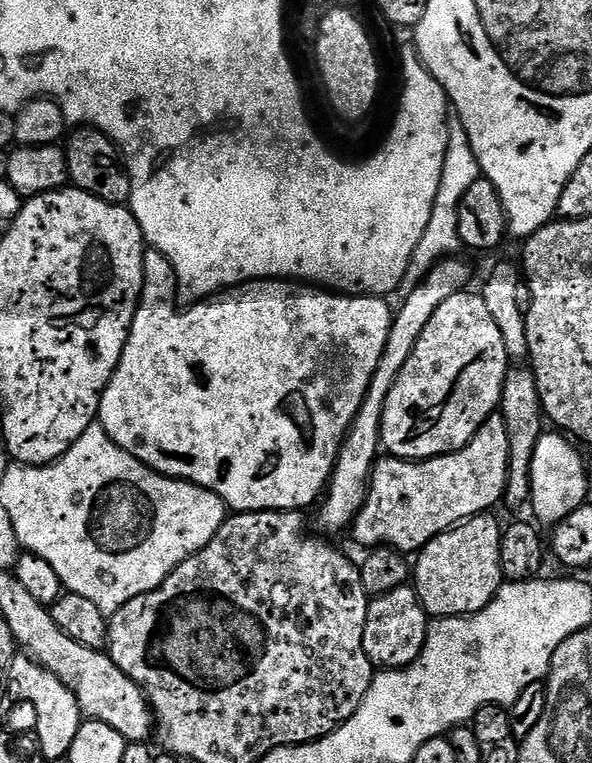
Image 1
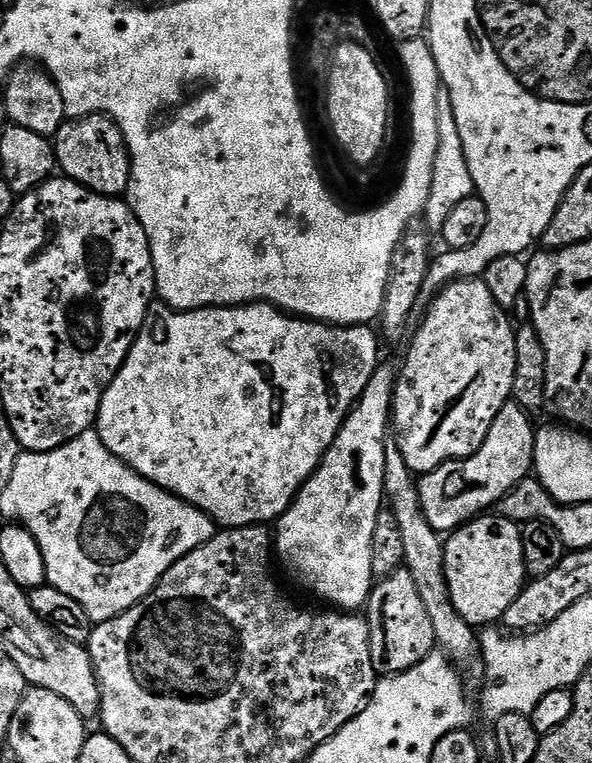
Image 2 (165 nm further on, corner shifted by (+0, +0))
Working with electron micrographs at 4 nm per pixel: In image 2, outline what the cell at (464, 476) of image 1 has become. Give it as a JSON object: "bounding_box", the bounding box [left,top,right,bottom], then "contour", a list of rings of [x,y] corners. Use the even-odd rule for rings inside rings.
{"bounding_box":[419,402,536,534],"contour":[[[515,402],[504,404],[490,426],[490,434],[486,434],[482,446],[473,456],[451,460],[419,477],[422,510],[426,510],[426,518],[436,532],[451,534],[460,525],[495,509],[501,498],[511,488],[518,487],[533,471],[536,428],[532,420],[533,417],[522,406]]]}

